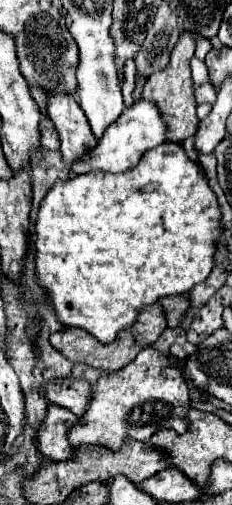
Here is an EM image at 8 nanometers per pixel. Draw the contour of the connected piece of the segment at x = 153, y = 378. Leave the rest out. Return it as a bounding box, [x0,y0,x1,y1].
[67,348,189,450]

